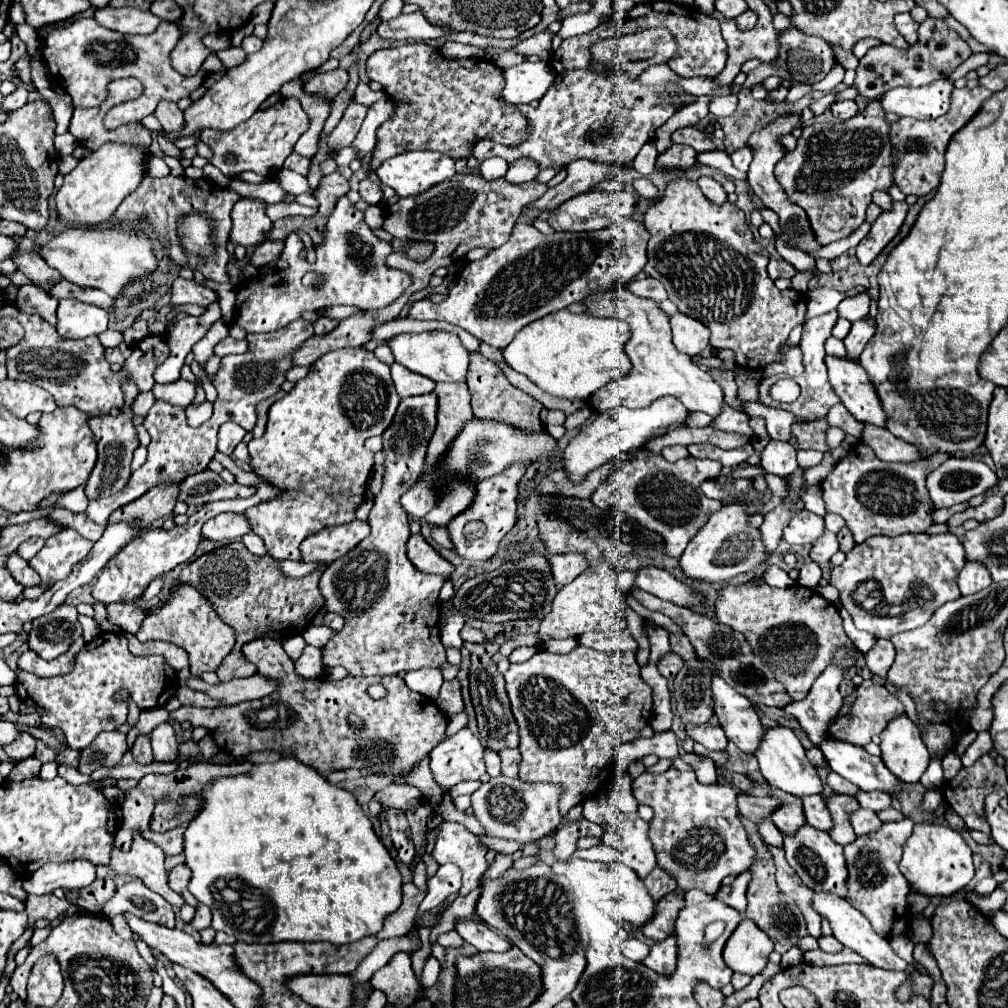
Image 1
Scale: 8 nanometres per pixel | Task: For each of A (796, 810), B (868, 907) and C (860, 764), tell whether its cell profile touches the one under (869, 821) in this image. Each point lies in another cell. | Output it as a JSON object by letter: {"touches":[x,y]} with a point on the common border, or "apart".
{"A":"apart","B":{"touches":[871,831]},"C":"apart"}

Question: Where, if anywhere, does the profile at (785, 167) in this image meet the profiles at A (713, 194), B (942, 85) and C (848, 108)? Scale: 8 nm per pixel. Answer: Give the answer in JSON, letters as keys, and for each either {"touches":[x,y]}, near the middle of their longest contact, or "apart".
{"A":"apart","B":{"touches":[882,105]},"C":{"touches":[849,118]}}

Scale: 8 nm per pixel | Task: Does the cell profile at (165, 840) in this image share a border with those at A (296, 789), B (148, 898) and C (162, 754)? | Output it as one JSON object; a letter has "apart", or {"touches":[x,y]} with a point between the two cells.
{"A":{"touches":[183,839]},"B":"apart","C":"apart"}

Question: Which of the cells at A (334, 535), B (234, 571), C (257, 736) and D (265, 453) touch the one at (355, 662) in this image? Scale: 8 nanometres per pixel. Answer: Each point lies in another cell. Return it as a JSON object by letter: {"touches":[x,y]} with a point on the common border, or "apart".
{"A":{"touches":[354,547]},"B":{"touches":[320,589]},"C":{"touches":[372,675]},"D":{"touches":[394,416]}}

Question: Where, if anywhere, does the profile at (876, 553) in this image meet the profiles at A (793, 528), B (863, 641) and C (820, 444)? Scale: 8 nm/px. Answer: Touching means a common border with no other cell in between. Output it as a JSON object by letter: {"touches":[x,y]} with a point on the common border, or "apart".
{"A":"apart","B":{"touches":[854,623]},"C":"apart"}

